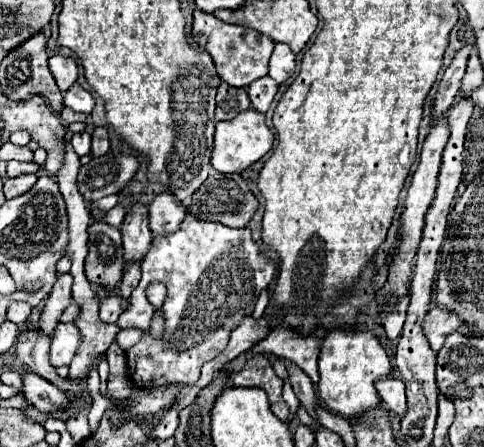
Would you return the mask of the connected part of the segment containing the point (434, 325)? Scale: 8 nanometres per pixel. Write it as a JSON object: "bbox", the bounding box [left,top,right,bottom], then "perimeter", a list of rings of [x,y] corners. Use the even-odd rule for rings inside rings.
{"bbox":[423,306,463,352],"perimeter":[[[431,306],[429,312],[425,314],[423,332],[425,332],[431,348],[435,352],[439,352],[439,348],[445,344],[447,336],[453,334],[455,330],[459,330],[461,326],[463,326],[463,320],[457,316],[457,312],[439,308],[439,306]]]}

